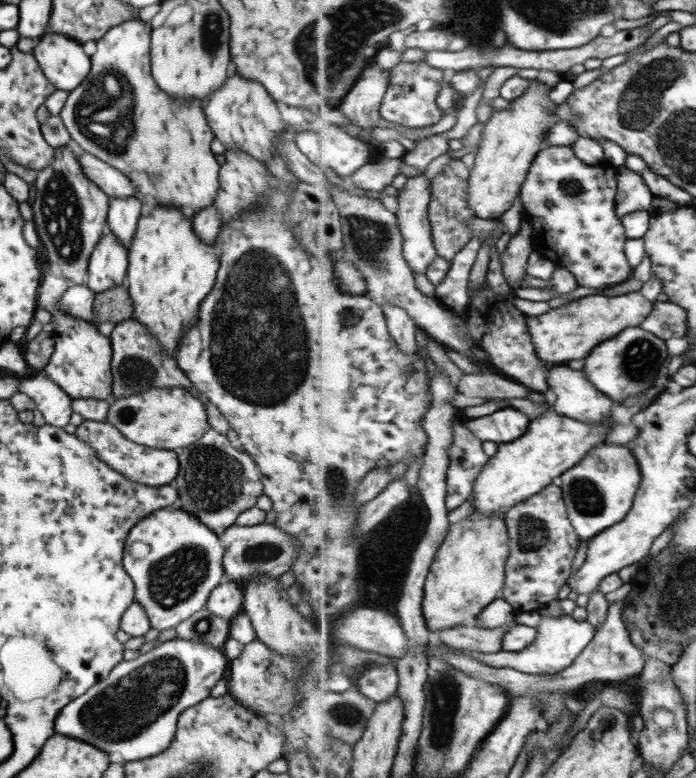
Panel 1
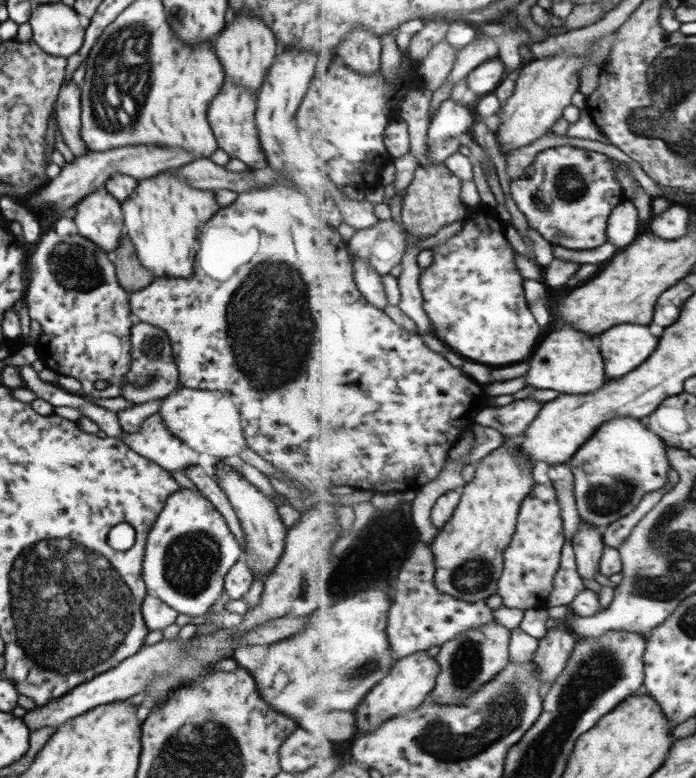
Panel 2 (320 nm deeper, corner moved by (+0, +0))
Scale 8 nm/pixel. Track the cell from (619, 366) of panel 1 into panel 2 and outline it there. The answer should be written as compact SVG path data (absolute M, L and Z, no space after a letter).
M619 324L617 328L610 328L602 333L598 343L609 380L635 371L647 362L660 342L660 338L649 330L649 325Z

